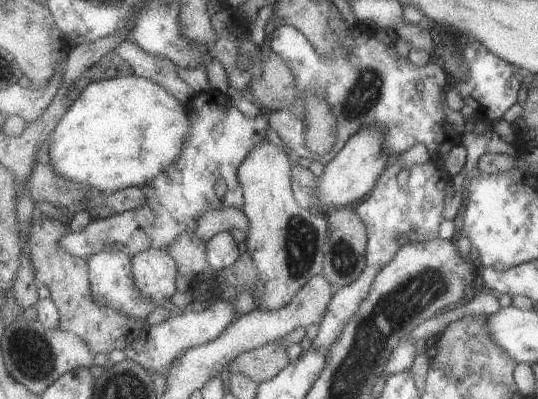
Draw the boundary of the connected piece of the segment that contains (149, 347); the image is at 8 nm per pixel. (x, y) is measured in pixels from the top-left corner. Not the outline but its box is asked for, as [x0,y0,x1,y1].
[125,300,235,377]

